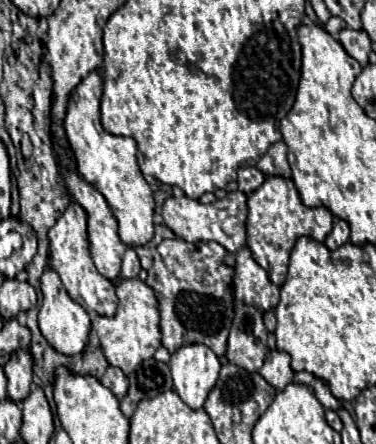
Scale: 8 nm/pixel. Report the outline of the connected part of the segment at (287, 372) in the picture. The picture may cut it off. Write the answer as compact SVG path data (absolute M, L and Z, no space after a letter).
M267 351L267 357L265 357L265 363L263 367L259 369L259 373L271 381L271 385L275 385L275 389L283 389L285 385L289 385L293 381L293 369L289 365L289 355L285 351Z

